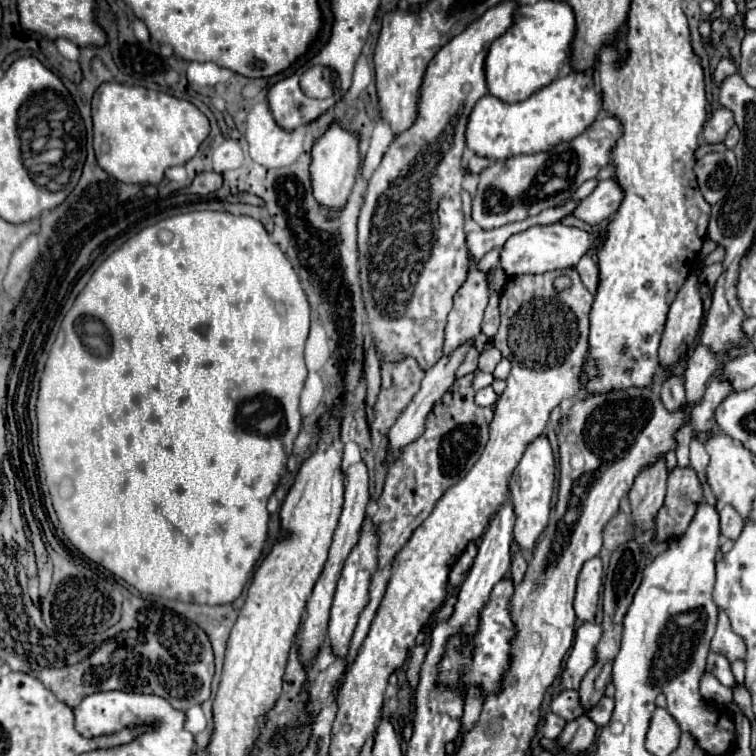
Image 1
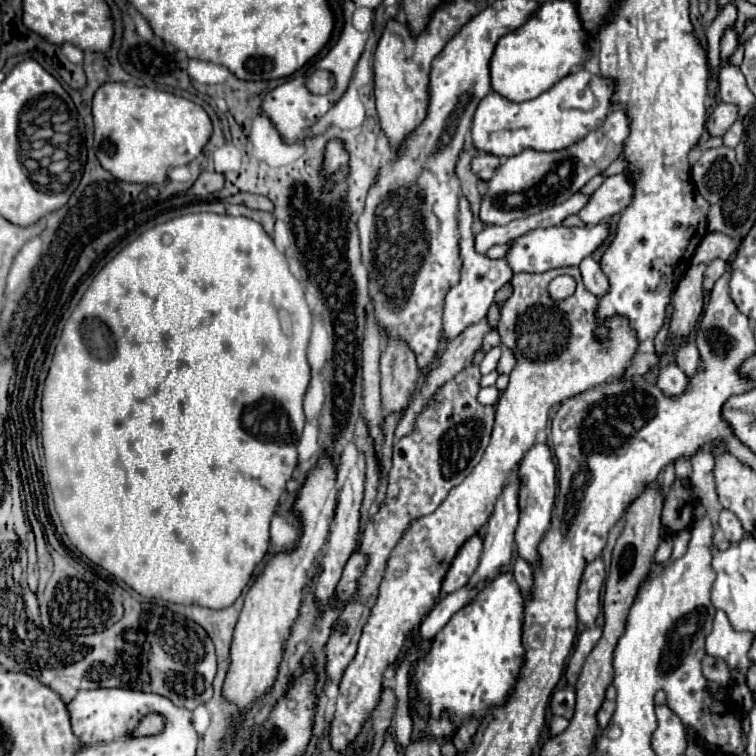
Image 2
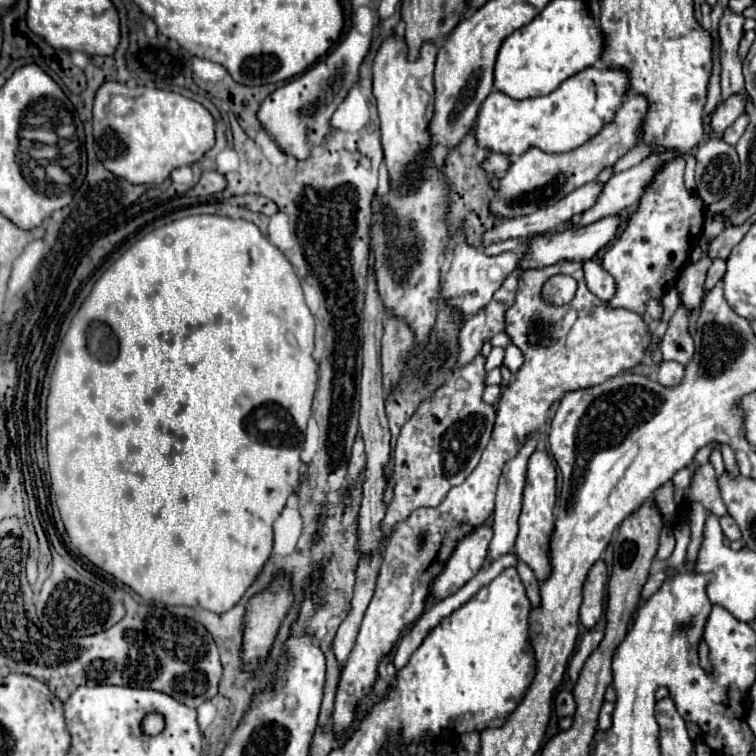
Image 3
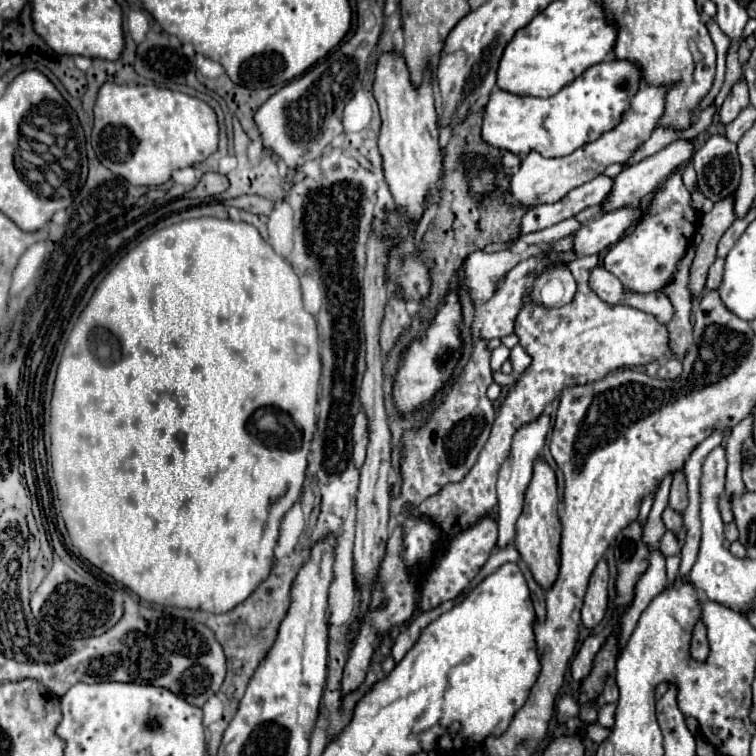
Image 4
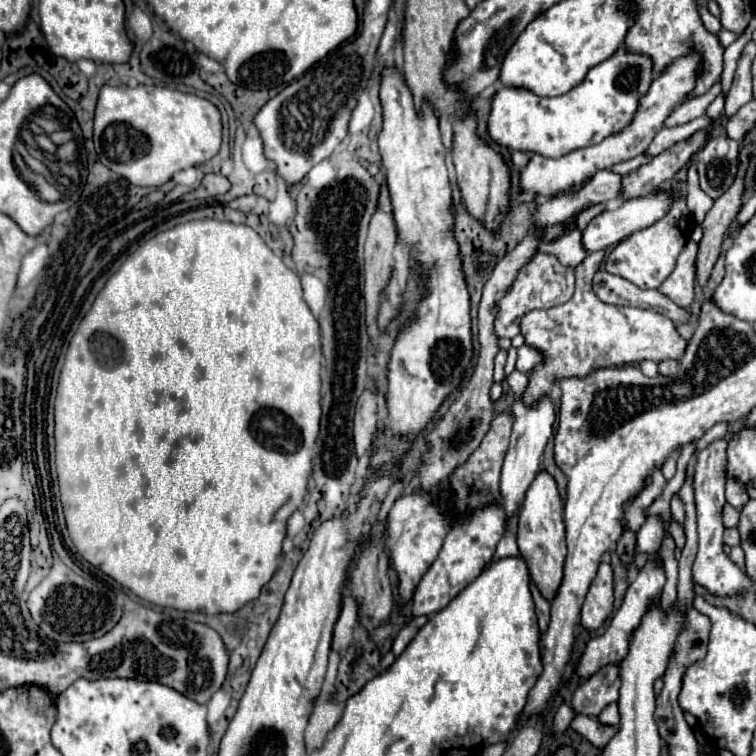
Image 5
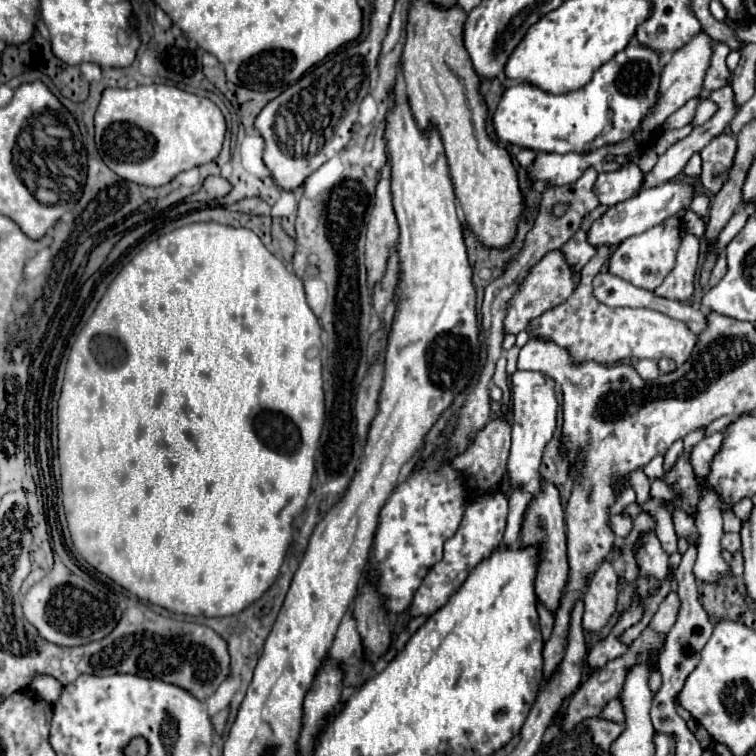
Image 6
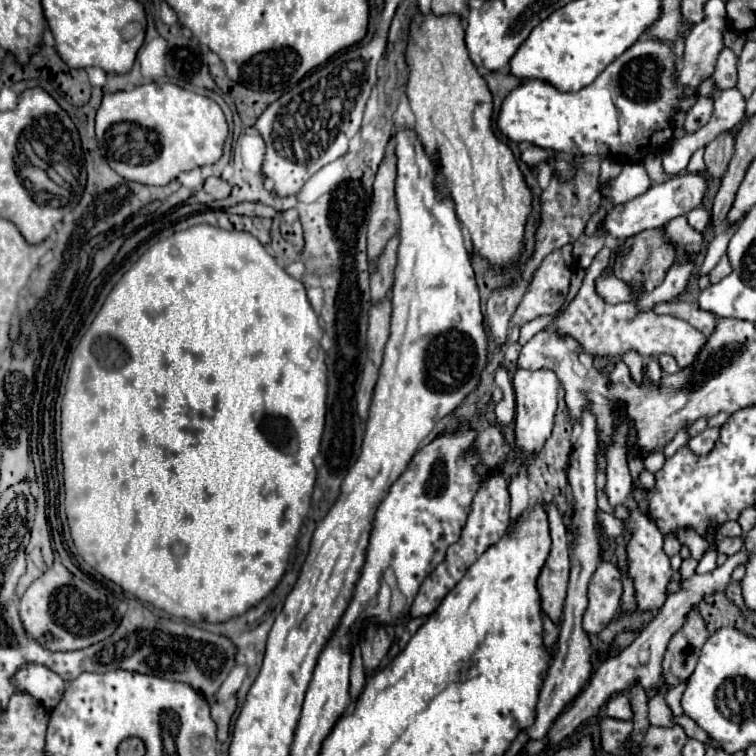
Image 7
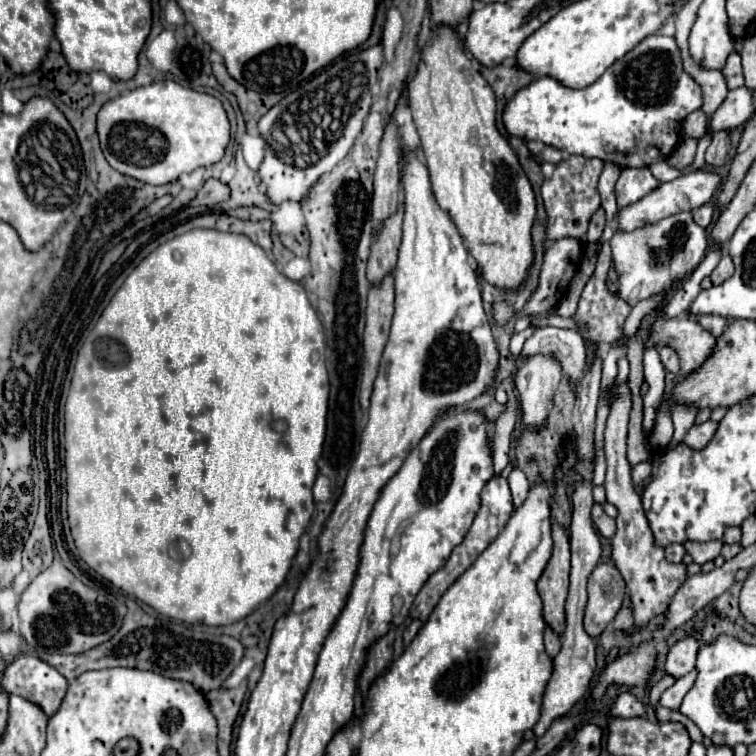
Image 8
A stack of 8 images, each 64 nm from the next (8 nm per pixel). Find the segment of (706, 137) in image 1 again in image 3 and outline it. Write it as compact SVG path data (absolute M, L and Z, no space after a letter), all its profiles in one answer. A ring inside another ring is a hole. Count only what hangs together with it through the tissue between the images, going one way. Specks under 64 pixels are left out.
M734 94L728 100L724 100L722 104L718 104L718 108L712 112L712 122L710 128L716 134L722 134L730 124L734 124L734 120L744 112L744 98Z

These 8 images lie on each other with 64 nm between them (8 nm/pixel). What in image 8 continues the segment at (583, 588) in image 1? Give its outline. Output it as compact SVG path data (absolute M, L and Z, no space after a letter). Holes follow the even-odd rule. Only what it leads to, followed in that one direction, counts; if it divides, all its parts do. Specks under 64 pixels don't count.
M598 564L588 578L588 606L584 614L584 630L600 636L622 606L626 584L614 564Z

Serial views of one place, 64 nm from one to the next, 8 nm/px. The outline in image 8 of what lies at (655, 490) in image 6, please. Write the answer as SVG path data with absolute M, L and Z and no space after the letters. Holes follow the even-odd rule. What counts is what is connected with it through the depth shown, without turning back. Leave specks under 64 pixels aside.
M648 461L641 462L632 467L631 474L635 489L639 494L641 494L643 489L651 481L652 465Z

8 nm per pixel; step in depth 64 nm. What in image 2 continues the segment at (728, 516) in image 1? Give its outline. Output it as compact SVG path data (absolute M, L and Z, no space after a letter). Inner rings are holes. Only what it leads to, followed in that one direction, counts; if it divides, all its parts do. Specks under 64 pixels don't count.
M726 508L718 516L718 528L724 532L724 536L730 542L740 542L742 536L744 536L744 528L742 528L740 520L734 516L734 512L730 512Z

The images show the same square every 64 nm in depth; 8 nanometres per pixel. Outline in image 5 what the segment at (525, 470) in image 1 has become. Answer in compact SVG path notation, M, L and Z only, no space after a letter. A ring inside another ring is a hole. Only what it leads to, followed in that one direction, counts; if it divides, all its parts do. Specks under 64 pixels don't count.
M546 470L538 472L536 480L530 484L526 492L522 510L518 514L516 542L520 548L520 556L528 564L532 580L540 588L542 596L550 600L556 594L564 576L566 544L564 544L564 524L562 524L562 500L556 488L556 480Z

